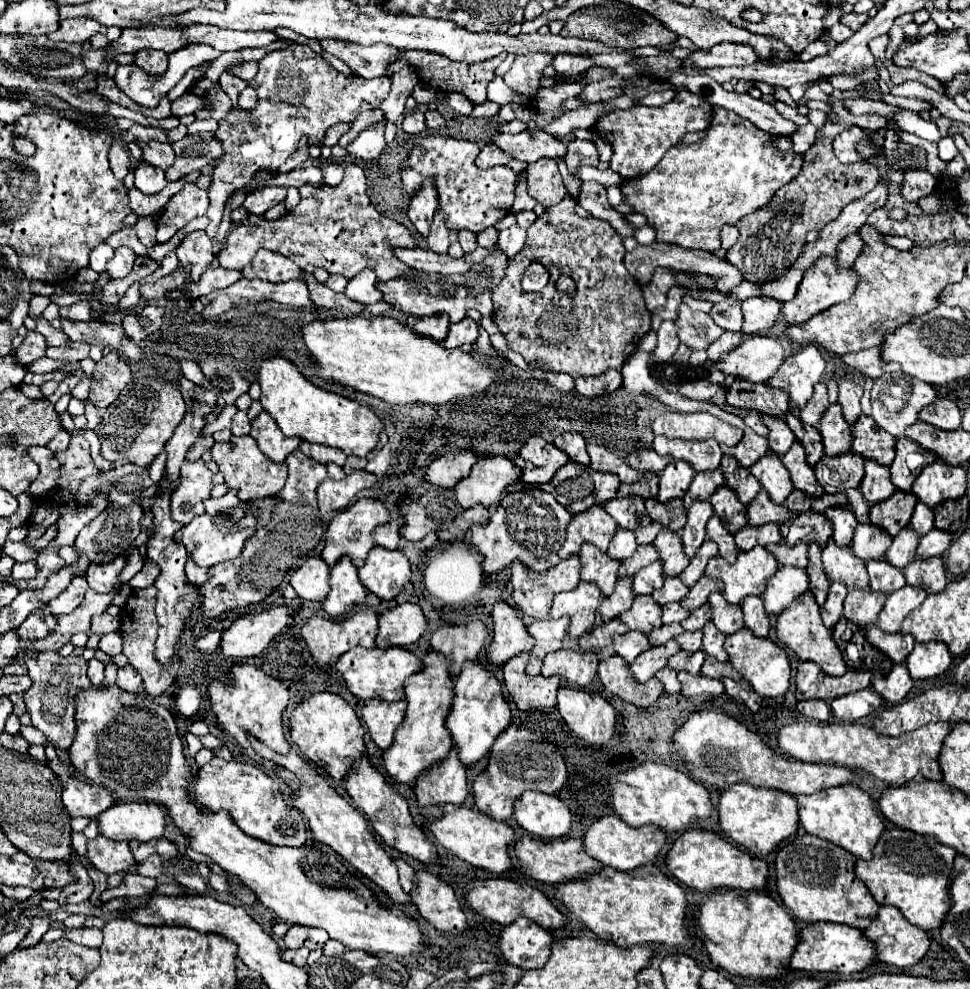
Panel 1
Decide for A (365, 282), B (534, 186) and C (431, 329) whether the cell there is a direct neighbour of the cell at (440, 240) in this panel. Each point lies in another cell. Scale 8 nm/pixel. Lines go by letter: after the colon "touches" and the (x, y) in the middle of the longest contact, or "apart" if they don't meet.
A: apart
B: apart
C: apart

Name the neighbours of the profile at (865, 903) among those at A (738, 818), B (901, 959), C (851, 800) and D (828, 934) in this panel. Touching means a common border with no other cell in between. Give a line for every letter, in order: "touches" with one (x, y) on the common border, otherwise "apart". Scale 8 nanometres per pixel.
A: touches (785, 840)
B: touches (874, 919)
C: touches (833, 843)
D: touches (834, 922)

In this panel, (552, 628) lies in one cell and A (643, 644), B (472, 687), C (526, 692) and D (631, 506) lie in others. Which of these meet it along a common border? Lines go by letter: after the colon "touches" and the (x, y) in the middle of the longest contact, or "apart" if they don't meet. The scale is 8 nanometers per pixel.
A: apart
B: apart
C: touches (526, 666)
D: apart

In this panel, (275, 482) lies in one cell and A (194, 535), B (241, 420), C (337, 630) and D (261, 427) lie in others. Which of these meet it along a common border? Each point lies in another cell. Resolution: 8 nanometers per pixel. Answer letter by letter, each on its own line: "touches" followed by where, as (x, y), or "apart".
A: touches (249, 501)
B: touches (240, 436)
C: apart
D: touches (264, 453)

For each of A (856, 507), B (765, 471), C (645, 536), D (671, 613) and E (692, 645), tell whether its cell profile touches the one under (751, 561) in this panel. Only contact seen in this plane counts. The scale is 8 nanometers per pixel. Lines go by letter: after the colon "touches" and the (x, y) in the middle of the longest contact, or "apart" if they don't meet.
A: apart
B: apart
C: apart
D: apart
E: apart

